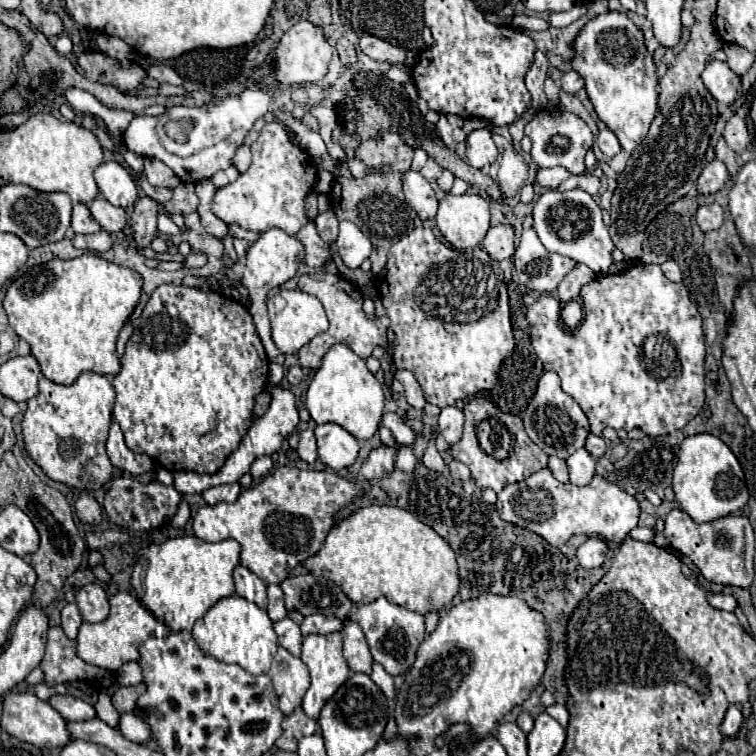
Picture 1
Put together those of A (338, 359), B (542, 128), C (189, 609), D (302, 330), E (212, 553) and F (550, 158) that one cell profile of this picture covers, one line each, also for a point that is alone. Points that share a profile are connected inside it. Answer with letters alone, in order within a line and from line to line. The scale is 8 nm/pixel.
A
B F
C E
D

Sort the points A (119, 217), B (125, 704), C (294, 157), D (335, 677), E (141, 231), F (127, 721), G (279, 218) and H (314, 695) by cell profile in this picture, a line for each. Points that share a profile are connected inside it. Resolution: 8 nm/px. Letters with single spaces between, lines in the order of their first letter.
A
B
C G
D H
E
F

